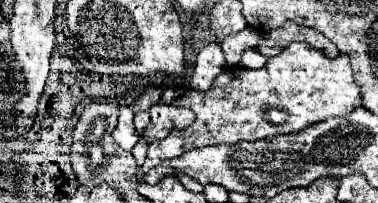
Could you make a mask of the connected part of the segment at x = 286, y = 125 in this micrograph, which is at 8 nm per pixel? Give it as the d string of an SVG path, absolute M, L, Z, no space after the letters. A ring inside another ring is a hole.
M293 42L285 46L281 54L267 58L263 68L227 68L215 78L209 90L187 92L173 104L193 110L197 118L191 126L183 130L171 130L167 138L149 144L141 172L147 172L157 164L177 158L193 148L223 142L235 144L241 140L265 140L277 134L301 132L303 128L333 116L349 116L353 108L361 106L361 88L353 78L349 56L339 54L337 58L327 58L321 50L309 44ZM271 110L281 110L283 120L275 122L269 114Z

